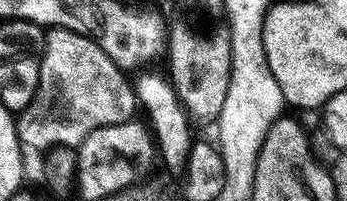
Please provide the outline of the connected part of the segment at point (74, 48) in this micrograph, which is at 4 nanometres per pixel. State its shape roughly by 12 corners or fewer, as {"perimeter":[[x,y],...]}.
{"perimeter":[[47,29],[19,142],[77,148],[131,121],[131,79],[93,38]]}

